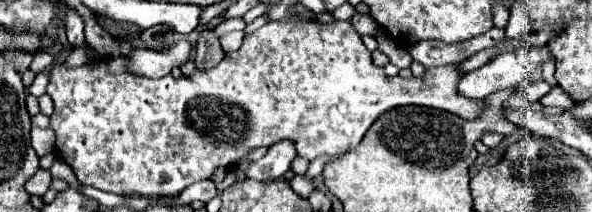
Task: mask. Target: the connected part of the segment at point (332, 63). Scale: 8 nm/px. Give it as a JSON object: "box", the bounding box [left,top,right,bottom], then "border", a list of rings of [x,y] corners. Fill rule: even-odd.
{"box":[48,21,488,195],"border":[[[270,21],[264,27],[260,27],[258,31],[250,33],[244,37],[244,43],[238,51],[232,51],[228,55],[224,55],[224,59],[218,63],[218,67],[212,67],[208,71],[200,71],[196,69],[192,77],[180,77],[174,79],[172,75],[160,77],[160,79],[148,79],[148,77],[138,77],[132,73],[126,73],[126,61],[124,57],[118,59],[102,59],[96,67],[76,67],[76,69],[66,69],[64,65],[56,65],[50,71],[50,85],[48,85],[48,95],[54,101],[54,113],[50,117],[50,127],[56,133],[56,149],[62,161],[66,161],[74,175],[78,177],[78,181],[82,185],[92,185],[100,191],[108,191],[108,193],[138,193],[138,195],[176,195],[178,191],[186,189],[188,185],[196,183],[196,181],[204,181],[204,179],[212,179],[212,175],[216,173],[218,167],[230,169],[232,165],[240,163],[252,149],[256,147],[270,147],[276,141],[282,139],[292,139],[296,143],[298,155],[306,157],[306,159],[316,159],[322,155],[340,155],[344,151],[354,149],[360,139],[364,137],[364,133],[368,131],[368,127],[376,121],[378,115],[382,115],[384,111],[392,109],[392,107],[400,107],[400,105],[424,105],[424,107],[434,107],[434,109],[442,109],[448,113],[454,113],[458,117],[462,117],[464,121],[472,121],[478,119],[486,109],[488,103],[486,99],[482,101],[470,101],[468,97],[462,97],[458,93],[458,77],[466,75],[458,65],[442,65],[442,67],[430,67],[424,71],[422,77],[410,77],[410,79],[402,79],[402,77],[388,77],[384,73],[382,67],[376,67],[372,63],[370,51],[366,49],[366,45],[362,43],[362,37],[358,35],[358,31],[354,31],[354,27],[350,25],[350,21],[332,21],[332,23],[318,23],[318,21]]]}

